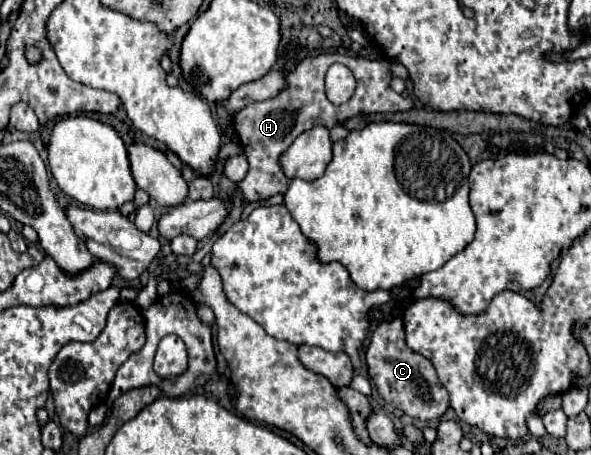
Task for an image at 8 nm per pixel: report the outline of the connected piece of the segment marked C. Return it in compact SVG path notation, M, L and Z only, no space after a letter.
M394 319L378 325L378 329L370 337L370 345L366 351L366 365L378 393L388 403L402 409L406 415L428 421L428 419L442 417L444 411L448 409L448 391L440 383L432 363L420 353L408 349L404 341L402 319Z

